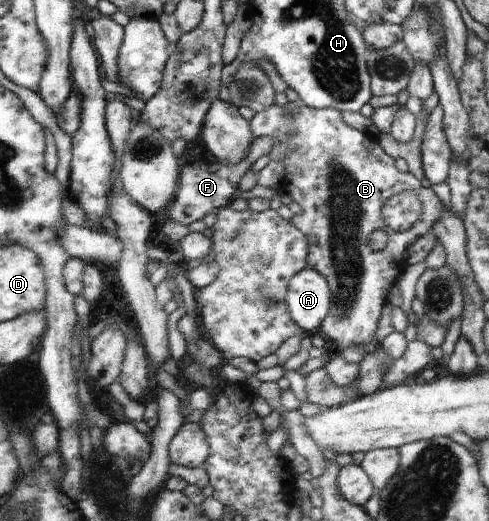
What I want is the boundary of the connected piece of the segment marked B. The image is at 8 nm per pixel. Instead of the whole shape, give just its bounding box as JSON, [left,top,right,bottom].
[248,102,441,356]

